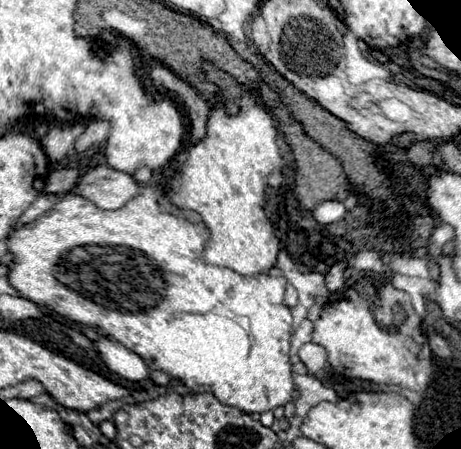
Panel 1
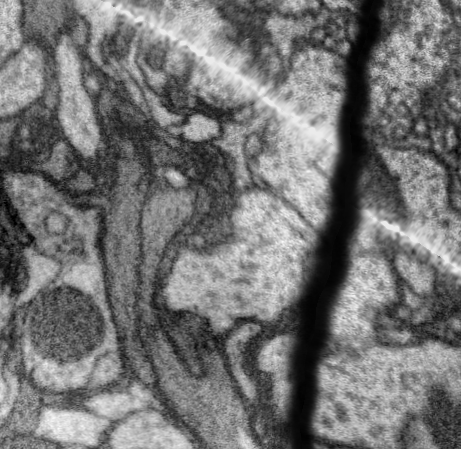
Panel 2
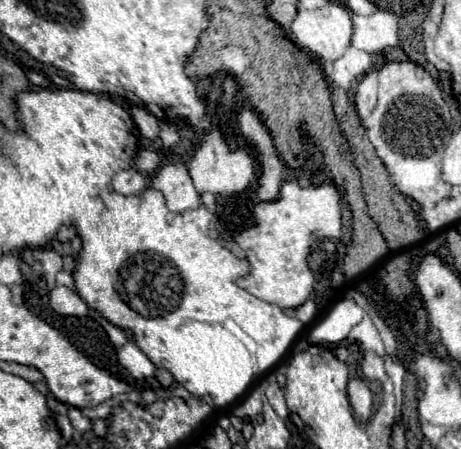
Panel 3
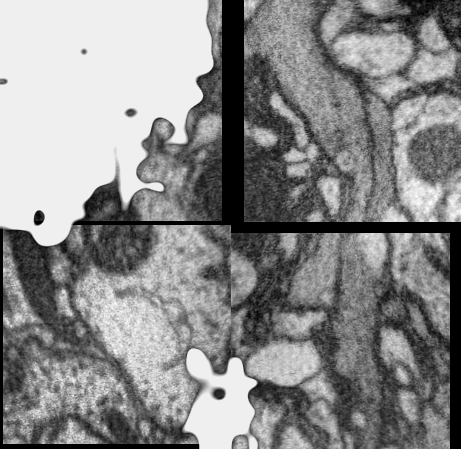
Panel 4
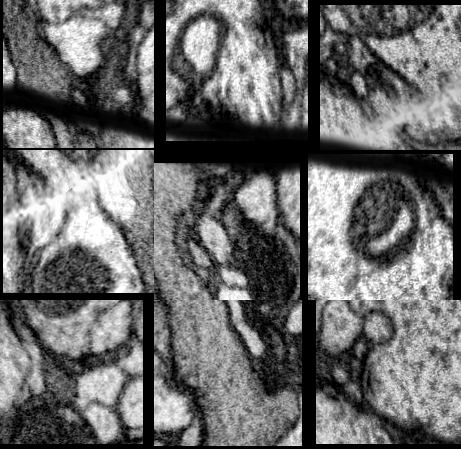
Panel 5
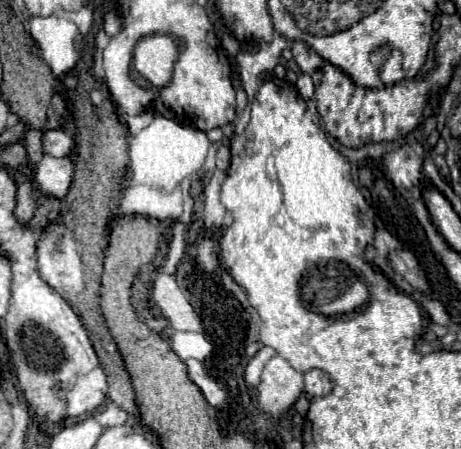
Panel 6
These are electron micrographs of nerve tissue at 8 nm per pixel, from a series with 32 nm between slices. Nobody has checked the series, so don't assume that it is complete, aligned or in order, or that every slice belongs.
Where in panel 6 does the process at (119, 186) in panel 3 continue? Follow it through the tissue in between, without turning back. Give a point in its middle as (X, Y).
(317, 384)

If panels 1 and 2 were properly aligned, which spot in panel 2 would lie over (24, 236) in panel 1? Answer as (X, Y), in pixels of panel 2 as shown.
(343, 331)

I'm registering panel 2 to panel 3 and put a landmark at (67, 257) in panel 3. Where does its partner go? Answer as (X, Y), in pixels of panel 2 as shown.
(405, 317)

